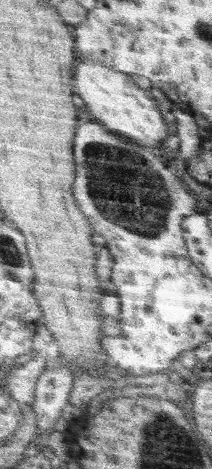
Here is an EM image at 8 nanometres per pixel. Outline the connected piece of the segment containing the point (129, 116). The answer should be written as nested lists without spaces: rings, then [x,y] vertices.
[[[79,59],[75,65],[75,91],[89,103],[95,119],[105,124],[111,131],[125,134],[137,140],[141,145],[156,148],[165,145],[175,131],[165,121],[165,115],[159,109],[159,102],[147,93],[134,79],[132,74],[117,71],[101,62],[85,63]]]

